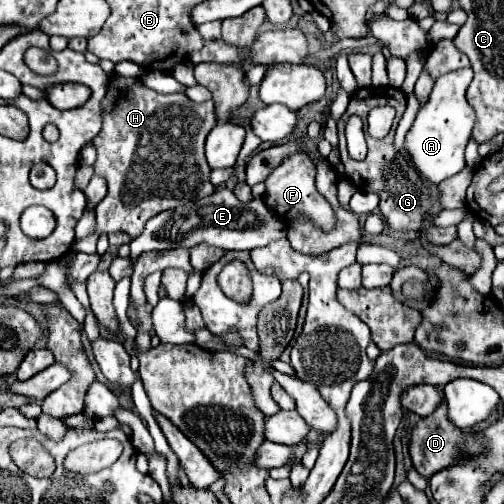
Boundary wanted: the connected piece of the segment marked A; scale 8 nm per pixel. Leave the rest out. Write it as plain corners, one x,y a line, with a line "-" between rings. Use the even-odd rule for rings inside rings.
473,69
451,71
435,81
429,101
419,109
413,127
405,135
405,151
409,161
423,179
439,185
443,179
457,175
465,167
465,145
471,137
475,113
465,99
465,91
473,79

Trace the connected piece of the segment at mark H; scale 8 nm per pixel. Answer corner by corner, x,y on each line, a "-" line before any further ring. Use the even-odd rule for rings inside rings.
113,77
103,99
103,129
93,139
97,149
95,173
103,175
109,183
109,191
105,199
95,207
95,231
83,239
73,243
75,251
81,253
95,253
95,245
101,233
127,233
129,237
137,237
143,231
147,219
163,209
173,209
175,205
185,205
185,201
207,197
215,191
209,183
209,165
205,159
205,137
217,125
213,103
193,103
181,93
161,95
147,89
137,79

